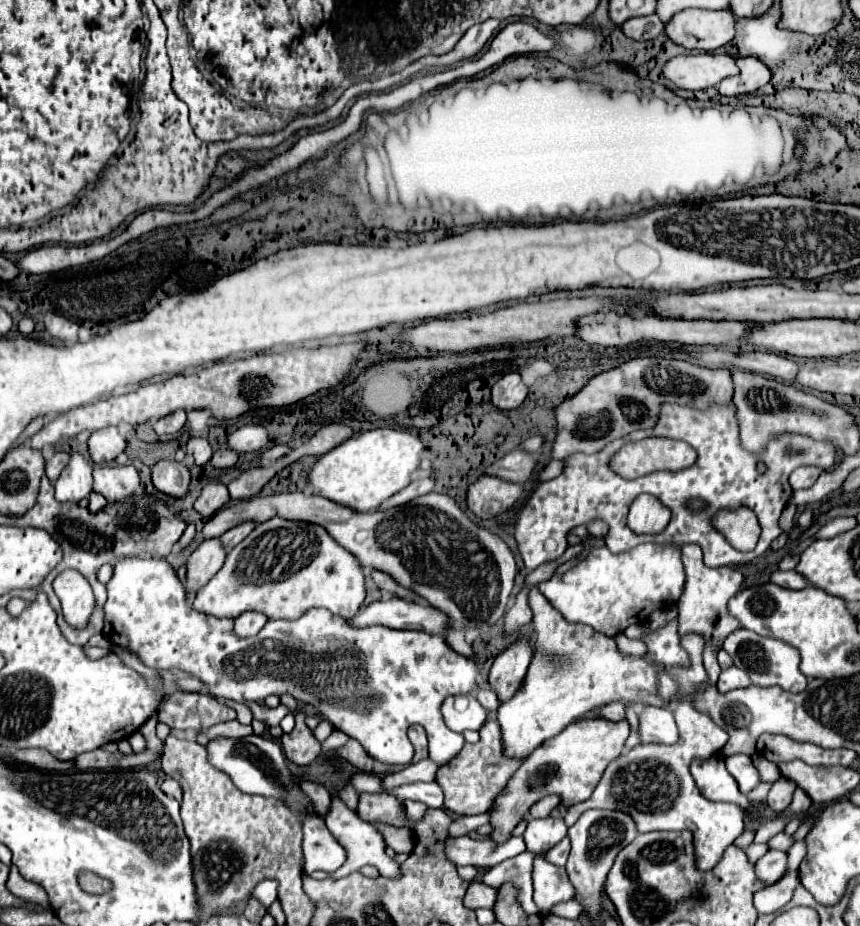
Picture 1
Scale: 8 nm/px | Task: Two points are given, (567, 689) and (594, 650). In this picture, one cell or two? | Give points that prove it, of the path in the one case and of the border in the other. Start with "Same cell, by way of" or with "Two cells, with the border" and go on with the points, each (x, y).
Same cell, by way of (580, 670)

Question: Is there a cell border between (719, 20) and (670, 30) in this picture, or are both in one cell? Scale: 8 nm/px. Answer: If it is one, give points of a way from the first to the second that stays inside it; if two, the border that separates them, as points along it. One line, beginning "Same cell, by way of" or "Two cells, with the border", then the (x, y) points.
Same cell, by way of (693, 23)

